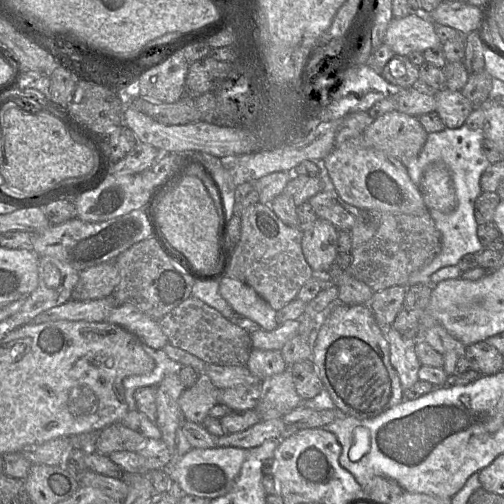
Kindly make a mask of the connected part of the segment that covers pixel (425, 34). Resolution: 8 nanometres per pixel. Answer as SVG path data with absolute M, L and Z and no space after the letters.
M411 12L403 18L393 17L387 27L383 43L388 45L395 55L401 56L407 56L411 52L423 53L429 48L442 44L435 32L434 22L421 12Z

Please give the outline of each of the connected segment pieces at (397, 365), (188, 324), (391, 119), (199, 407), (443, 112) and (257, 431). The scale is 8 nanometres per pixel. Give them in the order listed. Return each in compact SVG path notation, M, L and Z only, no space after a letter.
M392 326L382 327L390 347L390 362L396 370L403 391L411 388L418 380L422 366L415 352L416 340L403 337Z
M193 296L166 314L159 323L171 345L189 352L206 363L247 366L253 349L250 333Z
M398 110L387 112L371 121L363 132L364 145L405 162L417 157L428 133L418 117Z
M199 373L197 382L187 388L179 398L179 406L186 421L196 424L209 416L209 411L218 401L219 389L210 378Z
M448 88L434 93L436 100L436 112L450 129L460 128L474 110L473 104L461 91L453 91Z
M282 418L259 421L252 427L238 433L225 434L218 438L216 447L237 447L251 449L269 439L279 439L287 428Z

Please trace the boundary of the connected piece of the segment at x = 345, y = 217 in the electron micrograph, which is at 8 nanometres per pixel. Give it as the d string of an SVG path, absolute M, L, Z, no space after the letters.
M334 188L320 191L308 200L319 218L329 221L338 230L350 231L361 211L344 202Z

